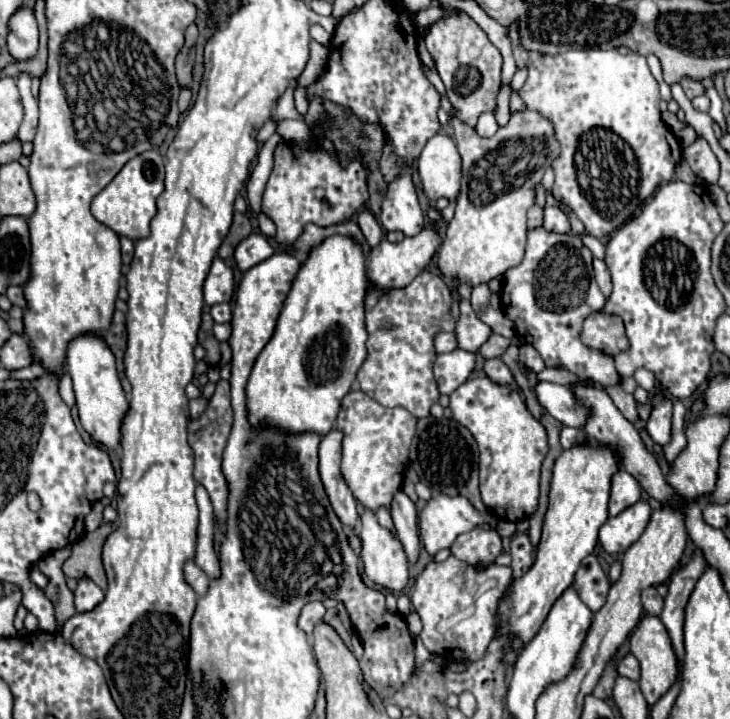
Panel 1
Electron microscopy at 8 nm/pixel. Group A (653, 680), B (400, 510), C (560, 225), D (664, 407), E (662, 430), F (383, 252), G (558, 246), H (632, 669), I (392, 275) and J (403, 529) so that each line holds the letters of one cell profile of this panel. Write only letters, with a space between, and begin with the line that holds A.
A
B J
C
D E
F I
G
H

